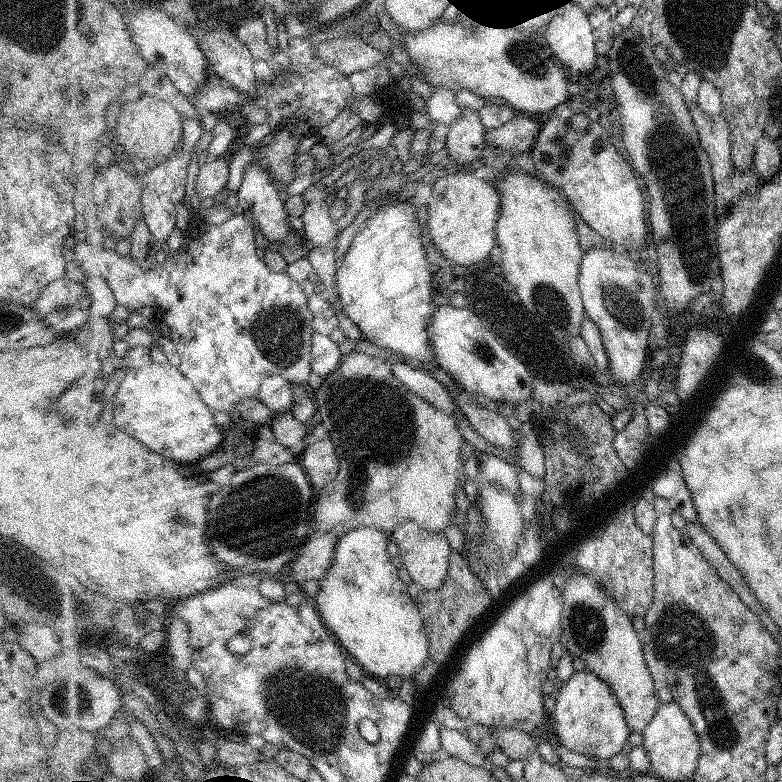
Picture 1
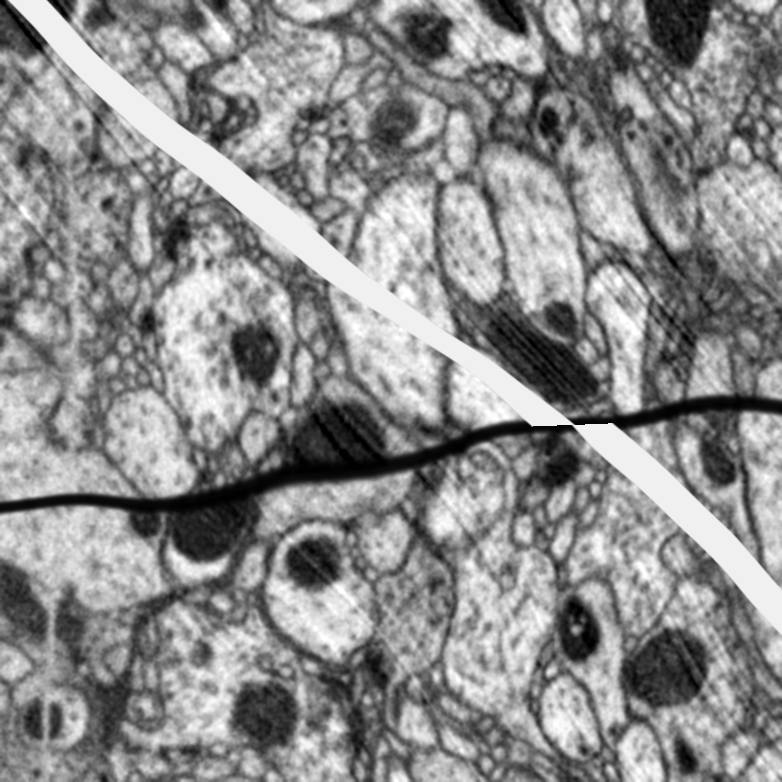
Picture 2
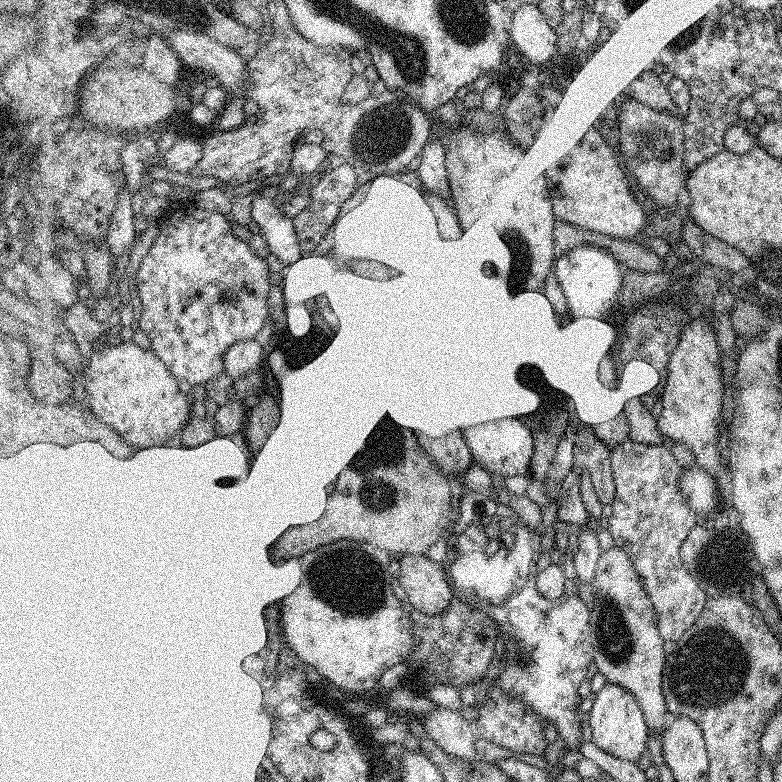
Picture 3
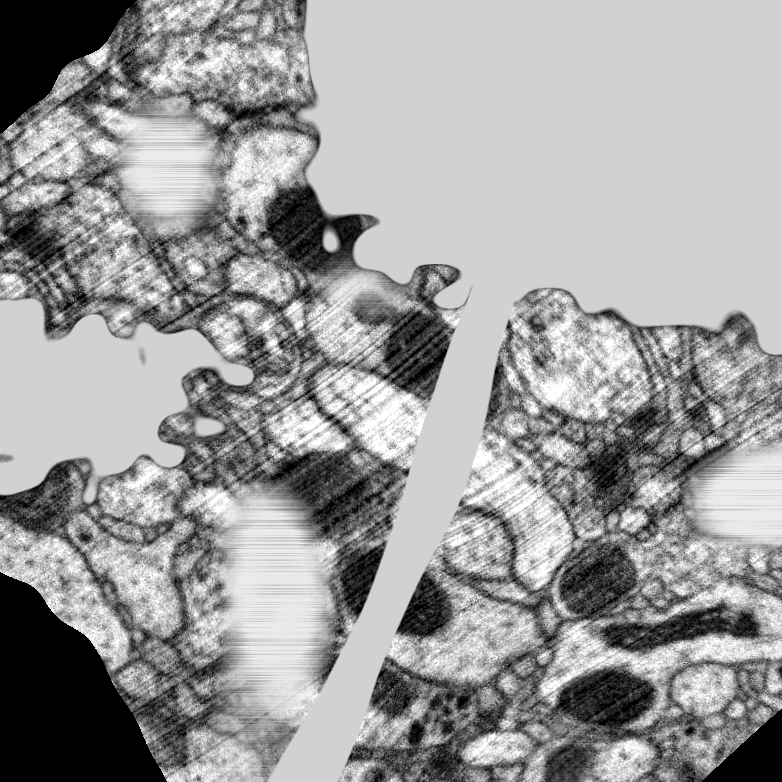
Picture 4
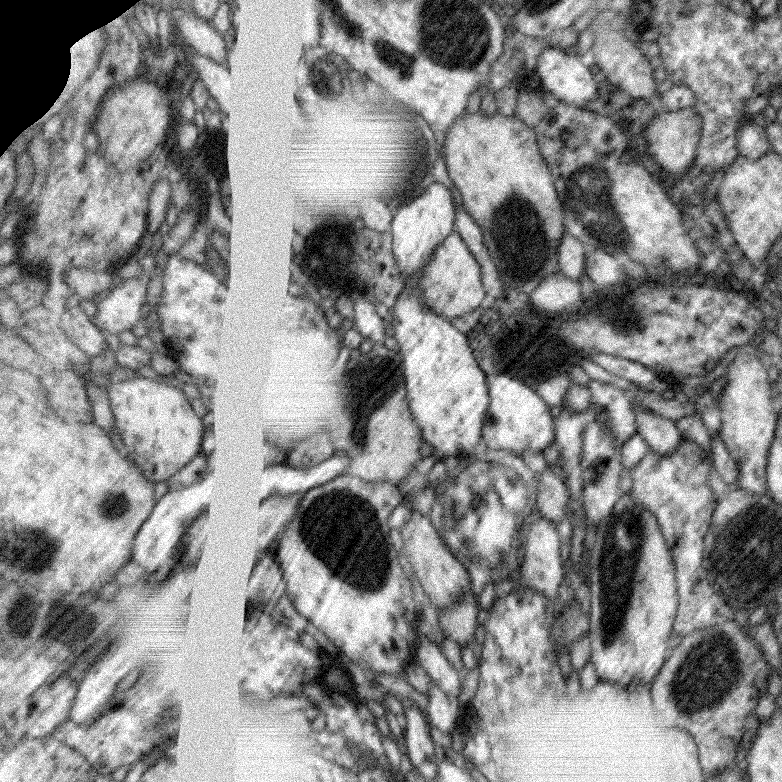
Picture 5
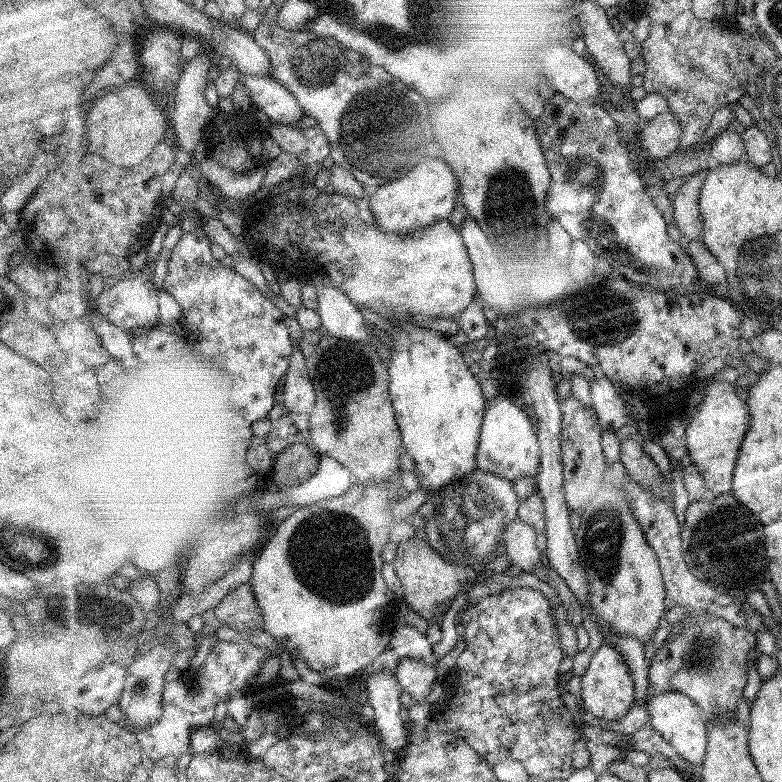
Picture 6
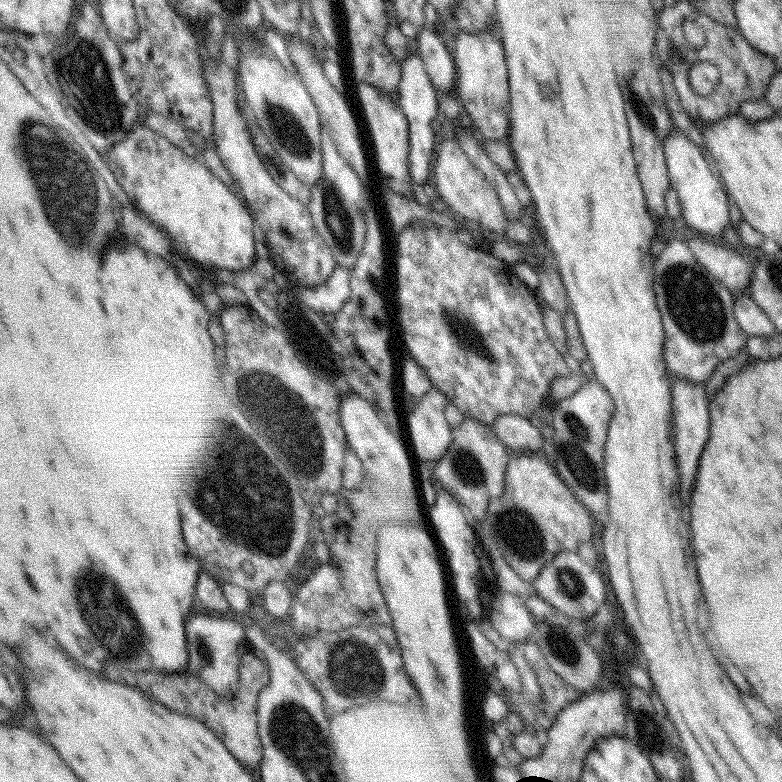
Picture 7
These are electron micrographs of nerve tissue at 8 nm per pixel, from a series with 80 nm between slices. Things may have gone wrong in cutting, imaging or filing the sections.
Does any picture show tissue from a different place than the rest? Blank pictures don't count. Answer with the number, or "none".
7

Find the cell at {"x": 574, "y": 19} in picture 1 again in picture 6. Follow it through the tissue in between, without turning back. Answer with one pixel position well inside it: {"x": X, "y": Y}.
{"x": 571, "y": 76}

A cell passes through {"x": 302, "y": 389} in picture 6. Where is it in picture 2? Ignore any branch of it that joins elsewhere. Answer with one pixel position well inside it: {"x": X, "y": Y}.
{"x": 257, "y": 438}

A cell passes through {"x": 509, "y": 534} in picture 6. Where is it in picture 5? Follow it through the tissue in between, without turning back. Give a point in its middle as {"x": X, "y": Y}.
{"x": 544, "y": 557}

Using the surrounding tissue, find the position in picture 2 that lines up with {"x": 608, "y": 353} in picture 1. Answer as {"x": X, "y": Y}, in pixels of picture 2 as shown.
{"x": 616, "y": 355}

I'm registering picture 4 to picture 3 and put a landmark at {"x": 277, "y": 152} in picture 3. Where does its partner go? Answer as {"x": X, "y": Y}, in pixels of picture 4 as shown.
{"x": 648, "y": 500}

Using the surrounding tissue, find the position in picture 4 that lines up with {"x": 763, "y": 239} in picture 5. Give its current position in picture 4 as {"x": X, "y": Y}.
{"x": 198, "y": 745}

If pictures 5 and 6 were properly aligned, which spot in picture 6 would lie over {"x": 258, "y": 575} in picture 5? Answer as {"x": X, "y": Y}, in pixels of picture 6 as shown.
{"x": 232, "y": 595}

